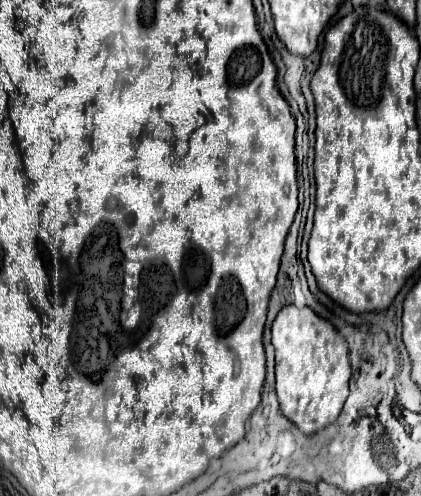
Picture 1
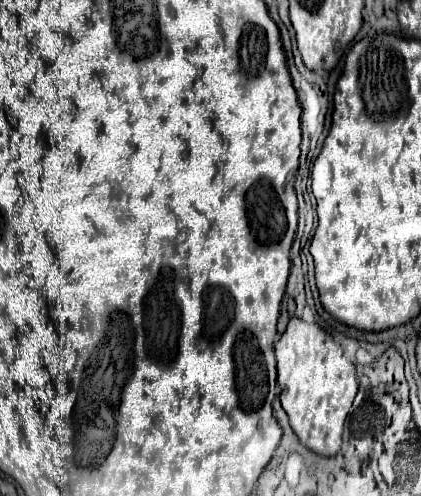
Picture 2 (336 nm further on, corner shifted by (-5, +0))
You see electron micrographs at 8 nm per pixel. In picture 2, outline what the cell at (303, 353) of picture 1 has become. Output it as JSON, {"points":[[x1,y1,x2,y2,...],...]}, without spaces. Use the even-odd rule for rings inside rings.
{"points":[[291,318,287,330,275,342,275,356,281,404,289,416,293,432,299,436,299,442,315,454,335,456,341,448,345,418,359,390,353,362,323,328,299,318]]}

